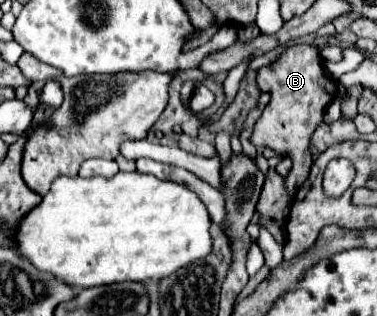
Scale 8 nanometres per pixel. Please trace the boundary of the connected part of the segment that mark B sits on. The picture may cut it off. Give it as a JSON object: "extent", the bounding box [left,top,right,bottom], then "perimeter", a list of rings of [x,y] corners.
{"extent":[252,45,338,193],"perimeter":[[[292,45],[268,67],[258,69],[256,83],[262,93],[270,93],[270,101],[256,121],[252,143],[256,147],[268,145],[276,153],[284,153],[292,159],[292,171],[286,177],[286,189],[296,193],[298,187],[306,181],[312,167],[310,155],[310,137],[314,129],[324,121],[326,107],[338,95],[338,83],[322,71],[322,57],[314,45]]]}

